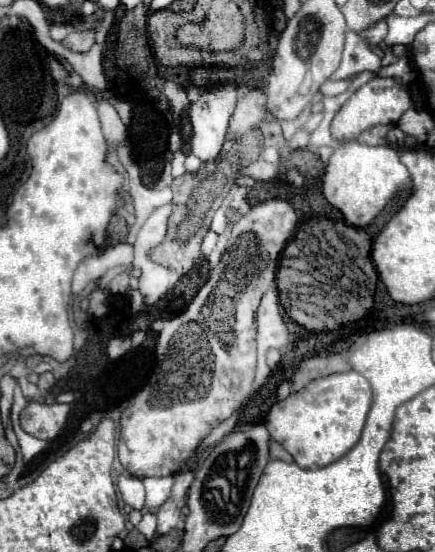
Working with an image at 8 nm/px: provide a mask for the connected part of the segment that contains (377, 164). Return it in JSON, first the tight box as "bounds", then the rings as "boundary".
{"bounds":[321,141,409,227],"boundary":[[[357,141],[341,143],[325,165],[325,173],[321,177],[323,197],[343,213],[345,221],[353,227],[369,225],[379,211],[391,201],[397,189],[409,185],[407,167],[399,161],[399,153],[389,145],[363,145]]]}

